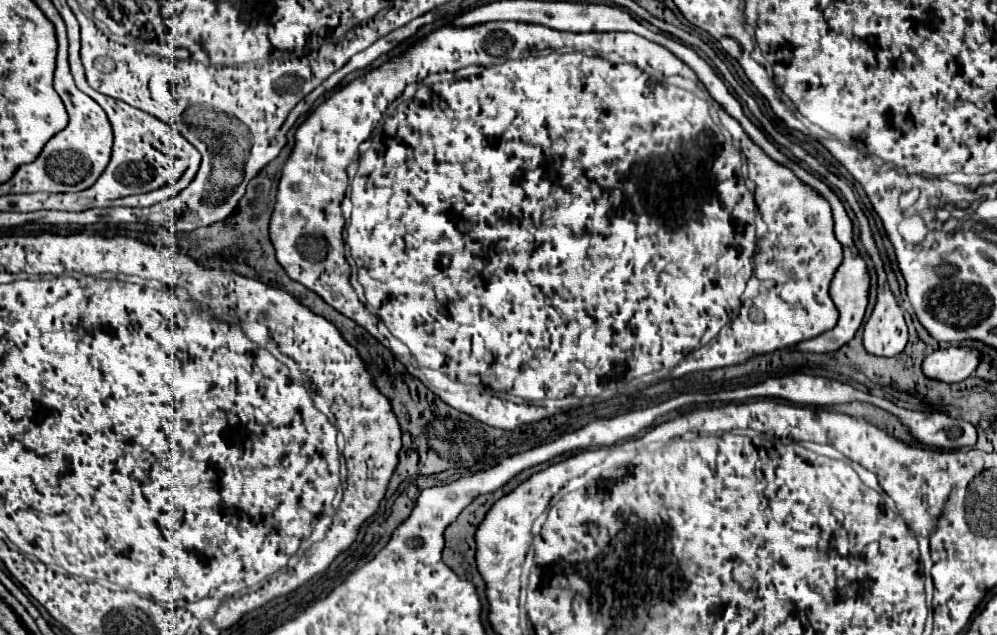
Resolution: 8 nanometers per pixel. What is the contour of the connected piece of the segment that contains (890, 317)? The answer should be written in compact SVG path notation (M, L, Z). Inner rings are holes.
M645 13L645 19L651 23L651 25L655 25L655 27L659 27L662 32L670 33L671 36L676 39L681 39L685 45L695 45L695 47L699 47L699 49L703 49L707 55L709 55L709 59L717 65L717 69L721 71L721 75L729 81L729 85L737 91L737 95L747 103L747 107L751 109L751 113L763 123L763 130L768 133L771 139L776 142L779 146L787 147L795 157L799 157L801 161L805 161L813 171L817 171L817 173L821 173L831 185L835 185L835 187L839 187L841 189L841 193L845 195L845 199L847 199L847 203L851 205L851 209L855 211L855 215L857 215L857 219L859 219L859 225L861 225L861 241L863 241L863 245L865 245L865 249L867 249L867 253L871 255L871 259L875 261L875 265L877 265L877 275L879 275L879 279L877 279L877 303L875 303L875 309L873 309L873 315L869 317L869 321L865 323L865 329L863 329L863 345L865 345L865 349L869 351L869 353L873 353L873 355L881 355L881 357L895 357L895 355L899 355L903 349L905 349L905 345L907 345L907 341L909 341L909 329L907 329L907 323L905 323L905 317L903 317L903 311L901 311L901 307L899 307L899 303L897 303L897 299L895 299L895 295L893 295L893 291L889 289L889 285L887 285L887 273L885 273L885 269L883 269L883 261L881 261L881 255L879 255L879 249L877 249L877 245L875 245L875 241L873 241L873 233L871 233L871 227L869 227L869 221L867 221L867 217L865 217L865 213L861 211L861 207L859 207L859 203L857 203L857 199L855 199L855 195L853 195L853 191L851 191L851 187L847 185L847 183L843 183L837 175L833 175L833 173L829 173L827 167L820 161L809 155L803 147L799 147L799 145L795 145L795 143L791 143L781 131L775 127L775 124L772 120L765 117L763 113L761 113L761 109L759 109L759 105L755 103L755 99L751 97L751 95L747 95L745 93L745 89L737 83L737 79L729 73L729 69L725 67L725 63L717 57L717 53L713 51L713 49L703 42L698 35L687 33L683 29L679 29L679 27L665 23L665 21L661 21L661 19L657 19L657 17L653 17L653 15L649 15L649 13Z

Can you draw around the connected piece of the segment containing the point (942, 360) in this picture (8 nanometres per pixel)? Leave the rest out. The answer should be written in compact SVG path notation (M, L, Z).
M945 347L933 351L923 361L923 373L931 379L957 383L975 373L981 363L981 351L973 347Z

